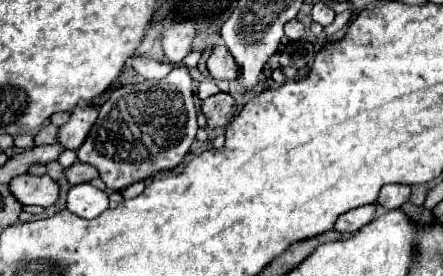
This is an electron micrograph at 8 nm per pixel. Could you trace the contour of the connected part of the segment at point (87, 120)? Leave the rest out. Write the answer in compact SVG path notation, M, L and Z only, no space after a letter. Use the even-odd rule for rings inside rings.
M91 105L75 107L69 123L59 127L57 143L63 145L65 149L77 151L83 145L83 141L85 141L89 129L93 127L95 119L97 119L97 109L95 107L91 107Z

